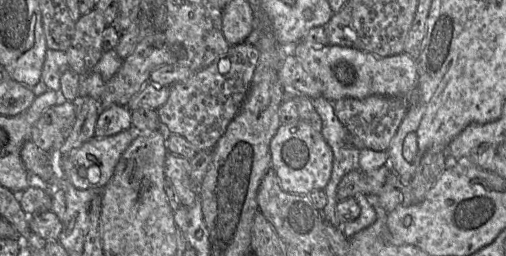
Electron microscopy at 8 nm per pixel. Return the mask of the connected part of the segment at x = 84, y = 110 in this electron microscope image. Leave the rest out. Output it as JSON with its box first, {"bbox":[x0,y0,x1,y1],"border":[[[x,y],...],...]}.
{"bbox":[60,96,101,155],"border":[[[78,96],[73,102],[76,109],[76,120],[66,140],[60,147],[62,155],[79,148],[95,136],[95,126],[101,112],[99,100],[91,96]]]}

